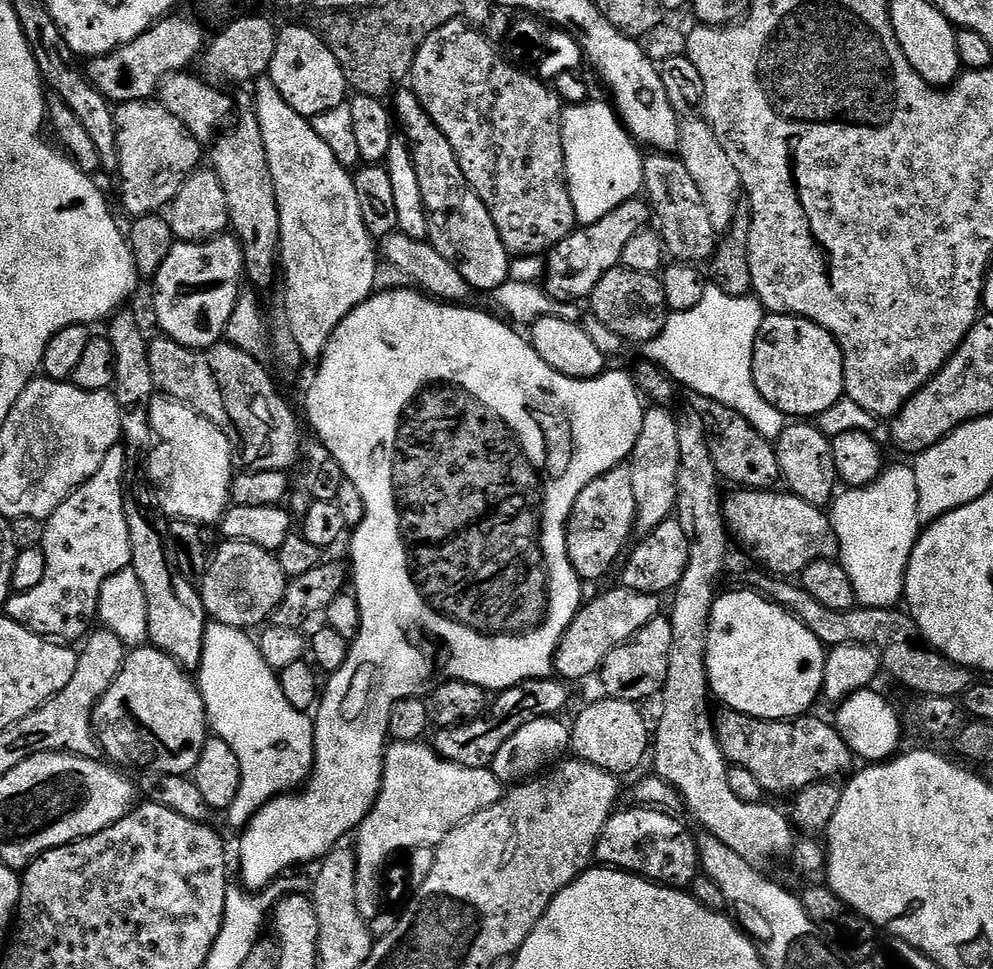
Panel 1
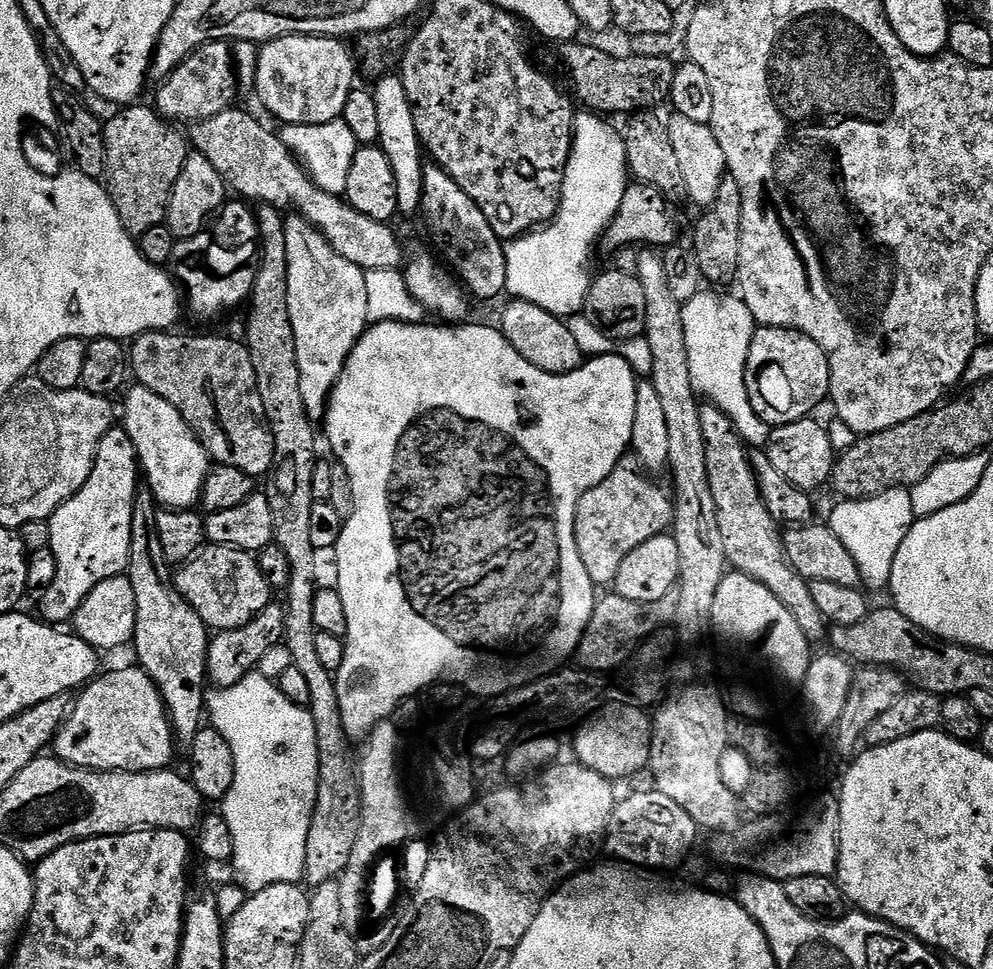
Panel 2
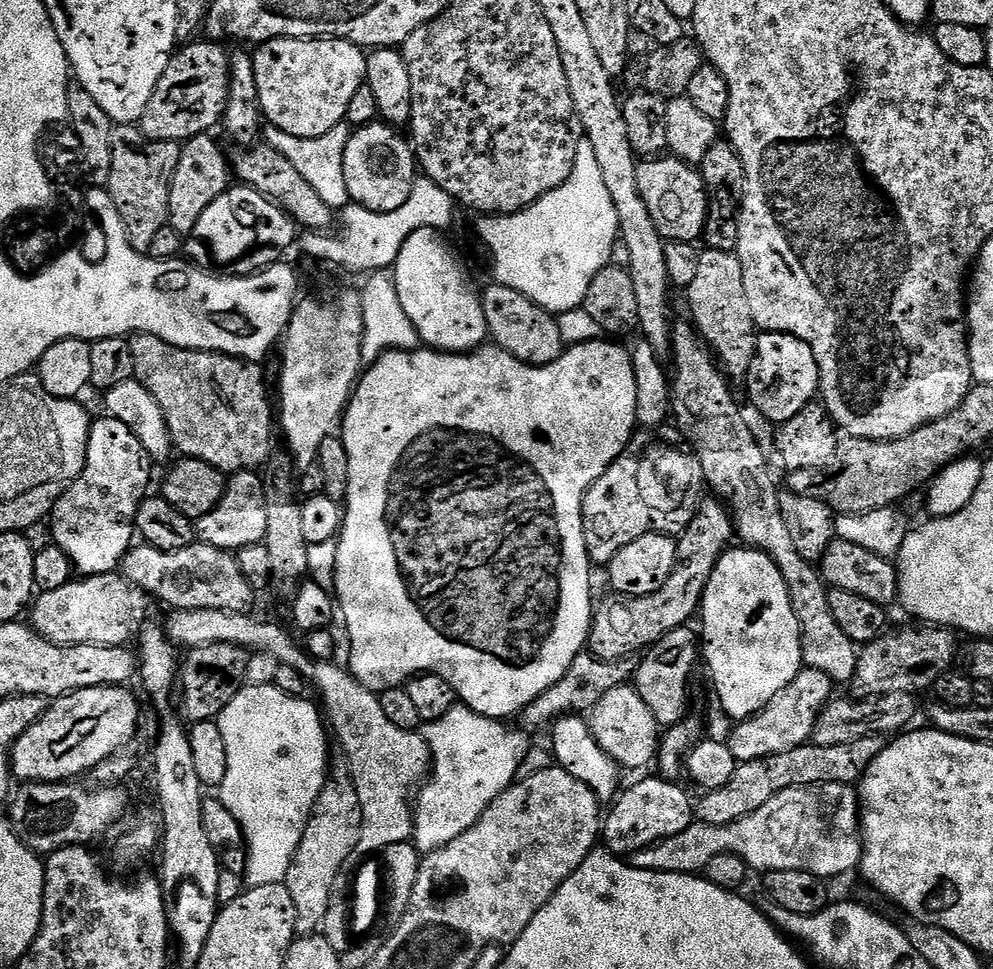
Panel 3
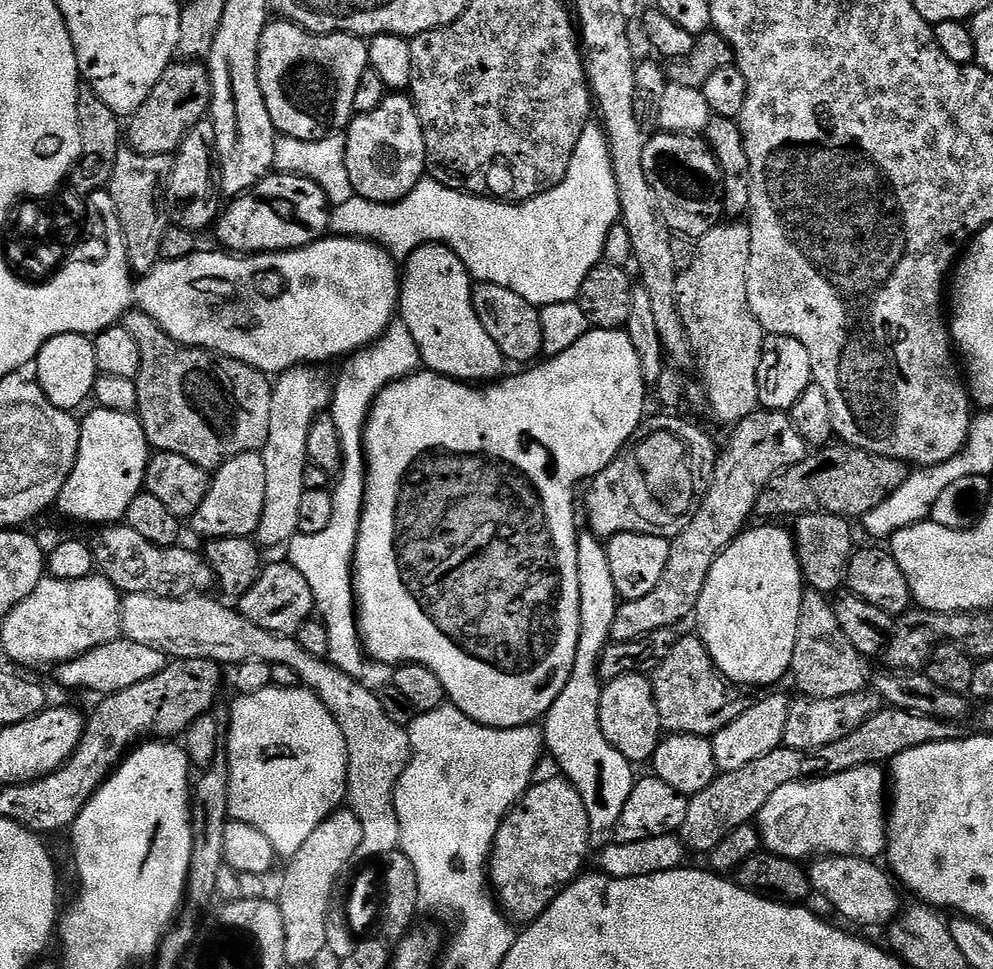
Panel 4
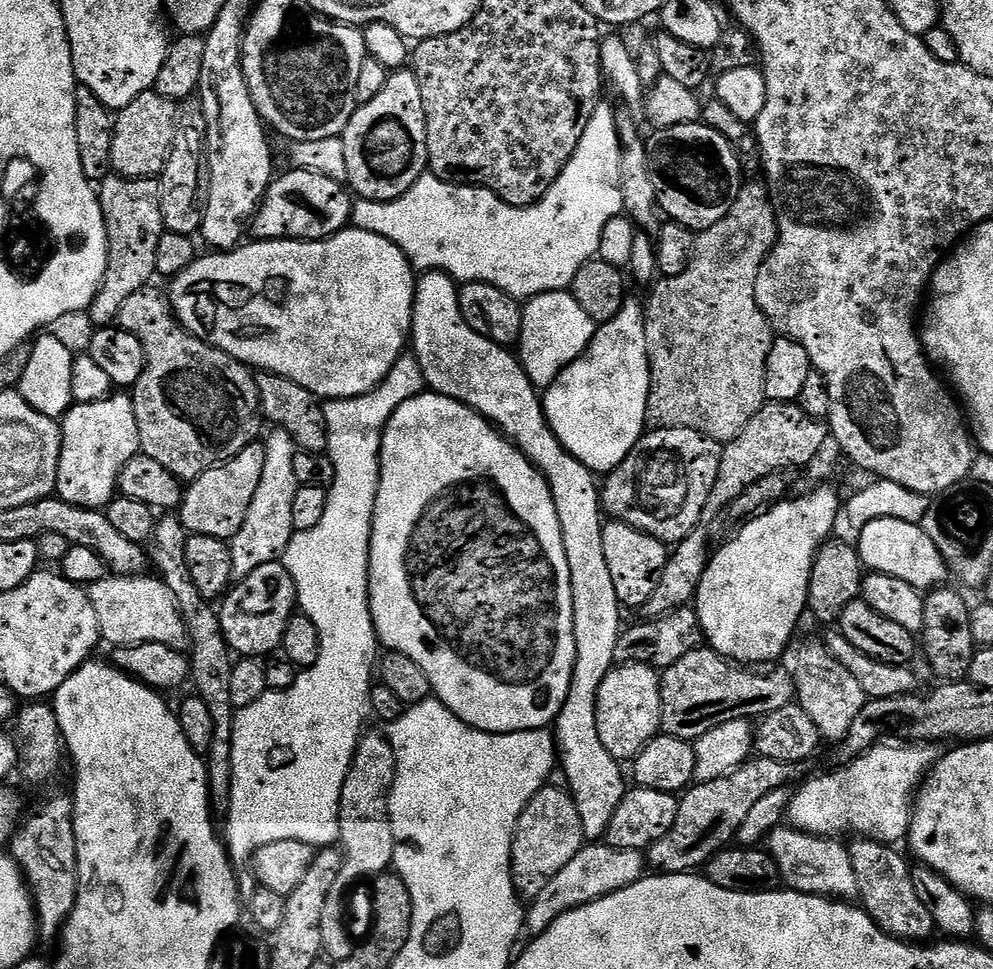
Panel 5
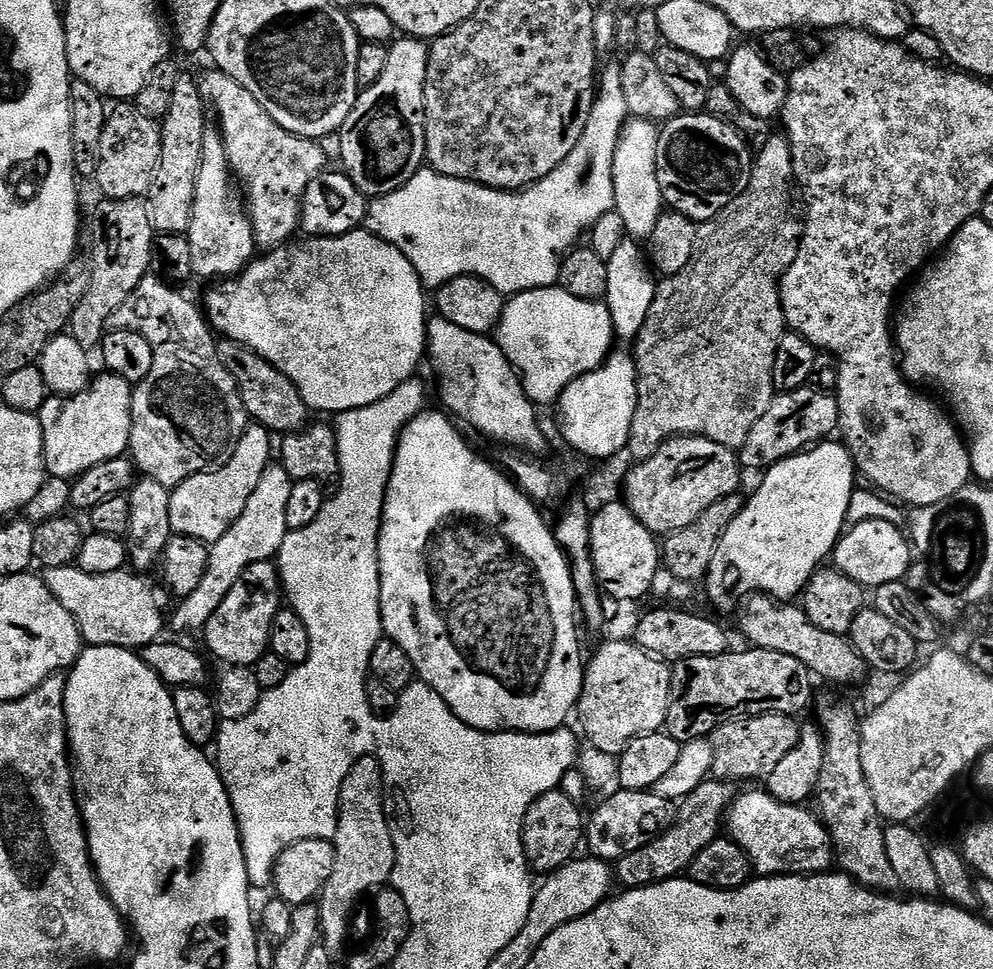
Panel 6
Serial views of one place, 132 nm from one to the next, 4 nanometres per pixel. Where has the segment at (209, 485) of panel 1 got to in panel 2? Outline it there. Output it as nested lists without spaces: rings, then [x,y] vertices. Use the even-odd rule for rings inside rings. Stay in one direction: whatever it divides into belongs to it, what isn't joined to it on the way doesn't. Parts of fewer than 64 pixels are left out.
[[[132,386],[127,389],[124,398],[122,427],[126,434],[130,434],[130,442],[134,442],[143,479],[156,497],[157,505],[166,508],[192,508],[199,505],[202,486],[210,467],[210,457],[203,440],[184,421],[184,415],[170,406],[166,398],[154,394],[154,390]]]

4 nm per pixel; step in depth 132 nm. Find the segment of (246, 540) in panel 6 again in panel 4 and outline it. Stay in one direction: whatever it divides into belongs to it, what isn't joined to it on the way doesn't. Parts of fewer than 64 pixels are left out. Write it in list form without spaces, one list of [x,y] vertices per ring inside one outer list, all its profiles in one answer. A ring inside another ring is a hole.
[[[301,366],[279,373],[270,398],[270,434],[262,455],[266,462],[266,502],[254,540],[261,549],[283,549],[298,534],[298,514],[305,492],[304,475],[310,467],[306,442],[316,417],[327,413],[332,403],[333,381],[320,366]]]

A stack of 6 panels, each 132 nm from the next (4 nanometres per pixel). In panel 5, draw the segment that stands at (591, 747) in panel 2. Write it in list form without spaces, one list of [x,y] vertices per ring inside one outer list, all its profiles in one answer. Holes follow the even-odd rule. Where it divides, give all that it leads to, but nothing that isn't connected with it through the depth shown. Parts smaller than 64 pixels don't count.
[[[622,664],[613,667],[602,686],[598,686],[598,738],[610,750],[614,759],[621,762],[635,760],[645,746],[661,731],[660,726],[660,677],[657,669],[649,664]]]

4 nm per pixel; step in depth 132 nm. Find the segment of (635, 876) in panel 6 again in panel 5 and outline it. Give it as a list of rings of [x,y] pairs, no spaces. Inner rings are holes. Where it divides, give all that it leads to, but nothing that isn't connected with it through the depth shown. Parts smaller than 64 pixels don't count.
[[[757,755],[755,758],[745,760],[742,766],[738,766],[730,774],[714,778],[714,782],[706,782],[705,784],[693,783],[679,797],[678,818],[674,818],[674,826],[670,826],[670,830],[666,830],[666,834],[662,834],[662,838],[658,838],[658,842],[654,842],[646,849],[647,863],[651,867],[653,864],[656,867],[653,869],[660,874],[671,874],[674,872],[695,873],[697,870],[703,869],[715,852],[721,852],[733,843],[738,826],[742,826],[742,822],[746,822],[750,809],[754,805],[765,794],[770,794],[770,790],[788,788],[797,782],[803,781],[806,776],[804,768],[805,765],[803,763],[787,764],[786,762],[778,762],[774,758]]]

